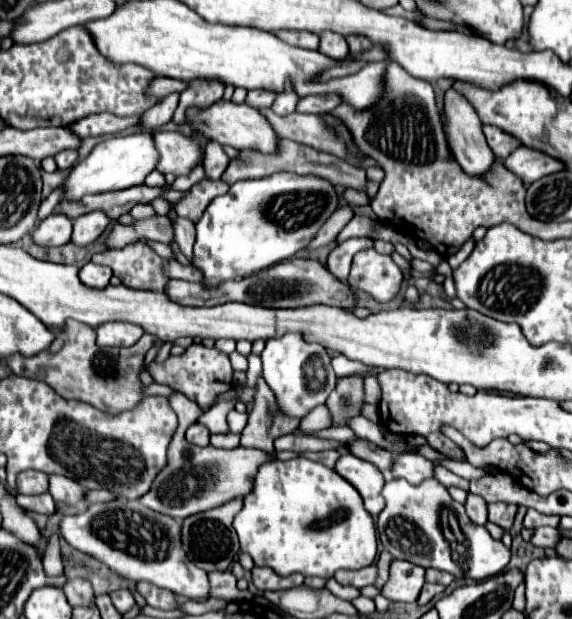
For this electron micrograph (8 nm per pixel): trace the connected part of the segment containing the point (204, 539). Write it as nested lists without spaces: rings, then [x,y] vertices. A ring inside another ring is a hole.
[[[235,498],[231,502],[225,502],[223,506],[211,508],[211,510],[201,512],[201,514],[187,516],[183,520],[181,546],[183,546],[183,552],[195,562],[195,566],[199,566],[205,572],[229,568],[235,554],[239,552],[239,540],[237,540],[237,532],[233,528],[233,516],[241,510],[241,506],[243,506],[243,500]]]

